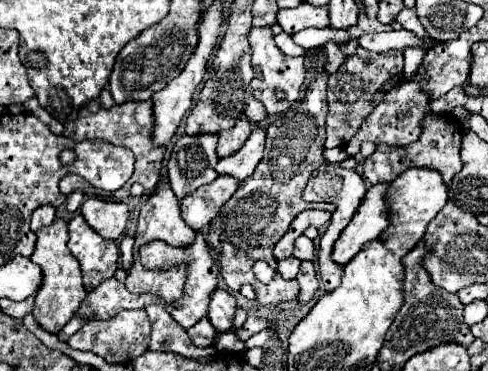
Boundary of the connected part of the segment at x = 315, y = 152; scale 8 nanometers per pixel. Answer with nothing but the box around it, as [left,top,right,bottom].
[208,67,336,307]

